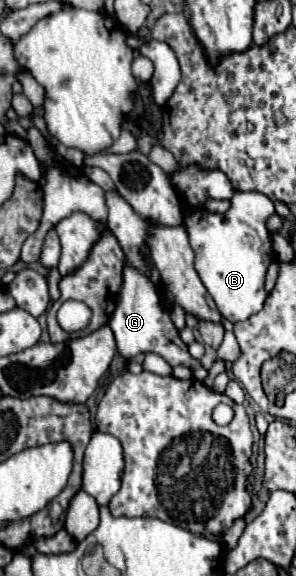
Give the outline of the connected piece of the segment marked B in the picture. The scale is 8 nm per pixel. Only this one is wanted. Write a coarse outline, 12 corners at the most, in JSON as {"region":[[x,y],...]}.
{"region":[[236,191],[186,217],[194,269],[238,323],[268,297],[274,203]]}

